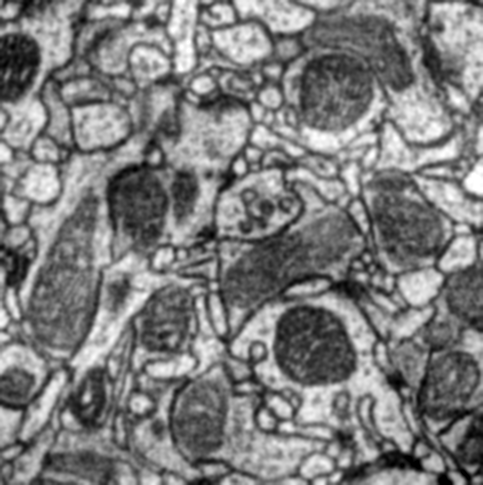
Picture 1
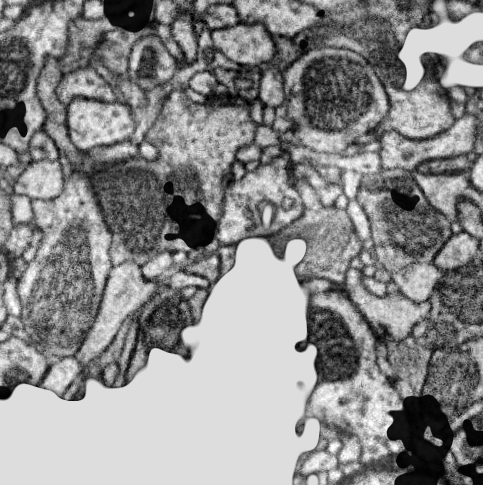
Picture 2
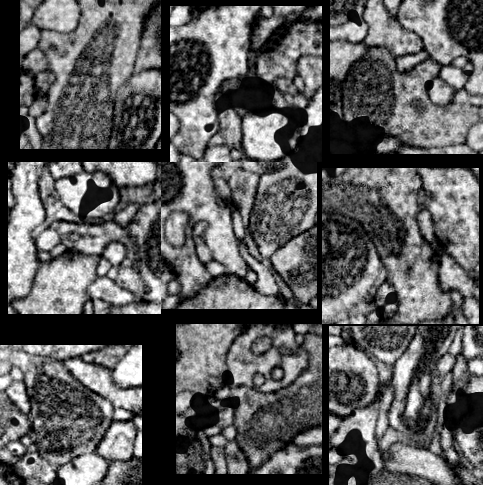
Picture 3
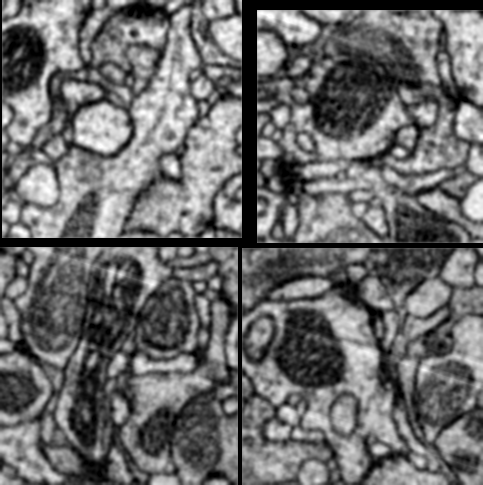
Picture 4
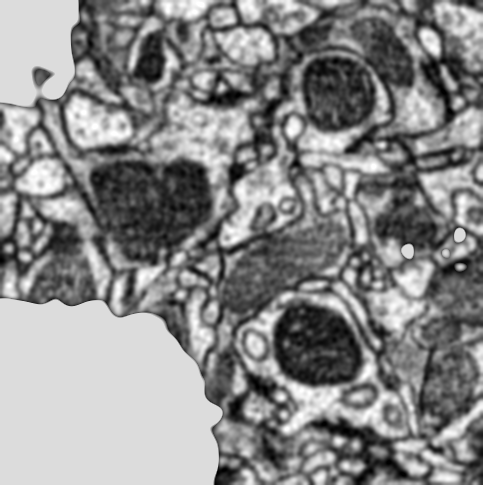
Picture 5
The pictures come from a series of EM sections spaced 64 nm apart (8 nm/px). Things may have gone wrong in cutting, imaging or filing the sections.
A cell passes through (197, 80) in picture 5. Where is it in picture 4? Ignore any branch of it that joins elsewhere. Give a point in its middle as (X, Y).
(200, 90)

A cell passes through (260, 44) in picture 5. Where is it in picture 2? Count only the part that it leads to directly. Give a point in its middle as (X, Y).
(250, 45)

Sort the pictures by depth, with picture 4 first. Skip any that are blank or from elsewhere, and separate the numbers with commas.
4, 3, 1, 2, 5

